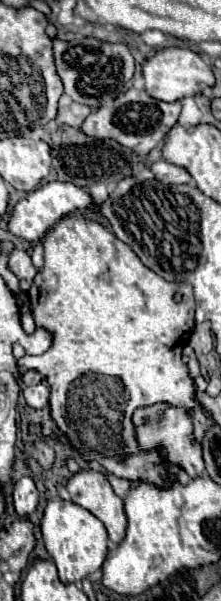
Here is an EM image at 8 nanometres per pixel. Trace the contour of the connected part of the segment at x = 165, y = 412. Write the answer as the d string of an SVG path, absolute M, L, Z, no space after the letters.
M156 403L150 407L138 407L132 415L132 423L136 427L136 441L142 451L154 451L160 449L162 459L172 461L180 465L190 477L204 475L204 461L202 461L202 449L200 443L196 443L192 431L192 409L186 407L174 407L168 403Z

